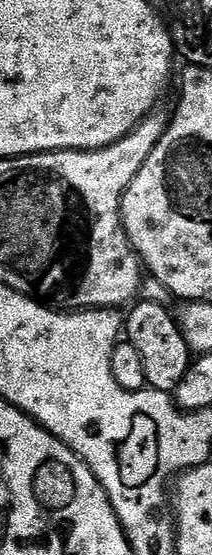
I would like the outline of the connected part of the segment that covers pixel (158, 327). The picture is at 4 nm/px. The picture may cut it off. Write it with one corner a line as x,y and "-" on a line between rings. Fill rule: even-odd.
155,298
143,299
132,303
129,308
131,313
126,313
125,340
135,347
141,357
147,388
171,394
177,386
181,386
181,378
185,378
191,369
193,351
183,337
180,321
174,315
171,317
170,310
163,302

